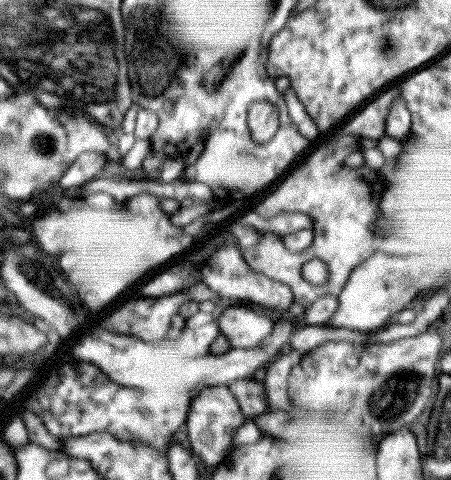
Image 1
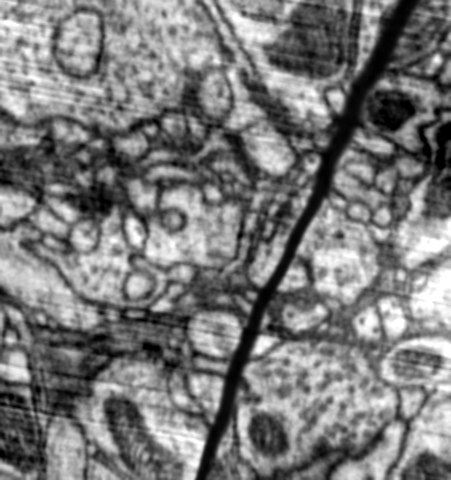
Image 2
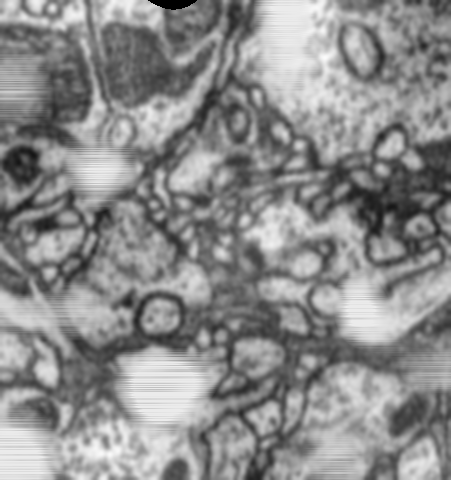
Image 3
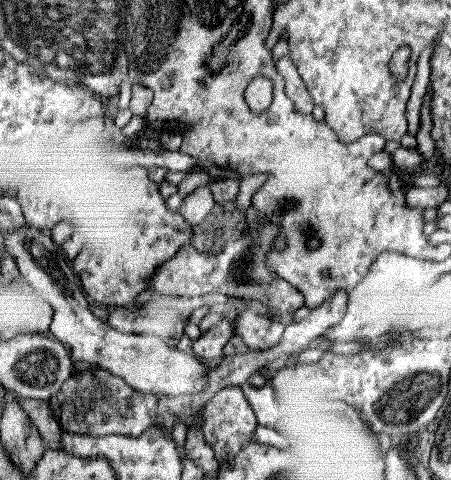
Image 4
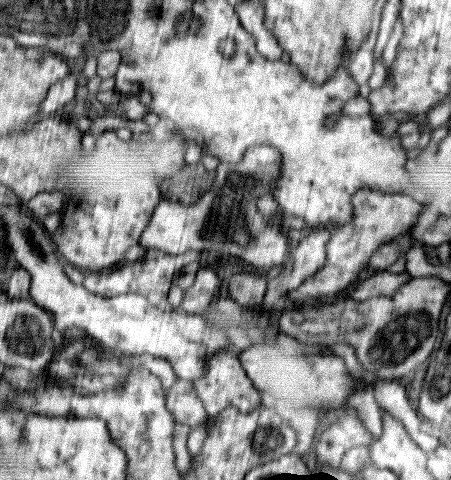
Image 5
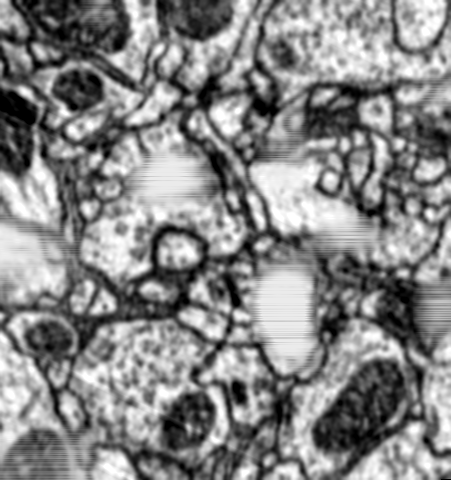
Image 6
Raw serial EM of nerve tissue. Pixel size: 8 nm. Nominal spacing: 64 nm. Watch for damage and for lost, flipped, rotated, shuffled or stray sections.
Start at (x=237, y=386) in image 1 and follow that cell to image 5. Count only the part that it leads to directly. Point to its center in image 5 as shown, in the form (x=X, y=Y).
(x=319, y=381)

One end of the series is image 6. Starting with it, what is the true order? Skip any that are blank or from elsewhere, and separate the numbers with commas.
6, 2, 3, 1, 4, 5

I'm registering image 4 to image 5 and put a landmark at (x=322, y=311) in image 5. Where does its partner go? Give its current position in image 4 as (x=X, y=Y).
(x=337, y=363)

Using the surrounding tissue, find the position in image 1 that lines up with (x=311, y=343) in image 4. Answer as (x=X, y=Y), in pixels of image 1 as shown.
(x=300, y=341)

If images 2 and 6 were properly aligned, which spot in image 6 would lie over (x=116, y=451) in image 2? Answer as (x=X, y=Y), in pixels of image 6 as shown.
(x=385, y=417)

